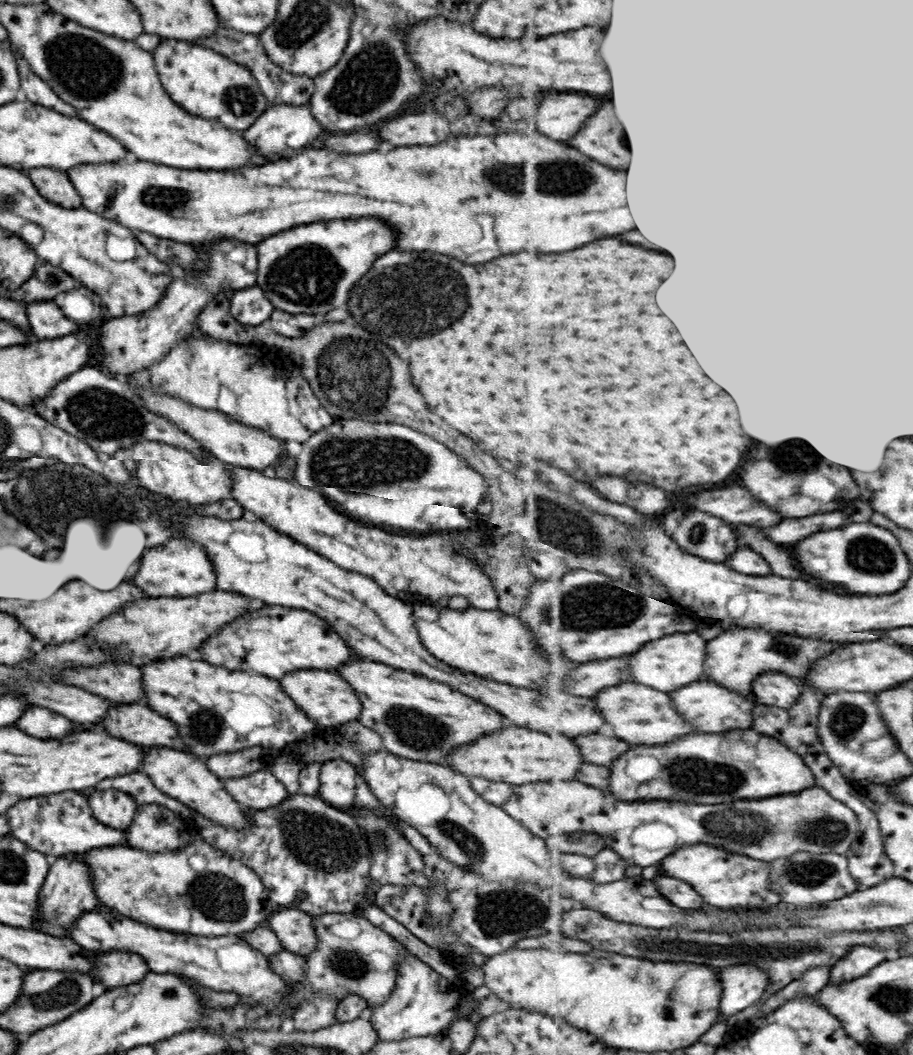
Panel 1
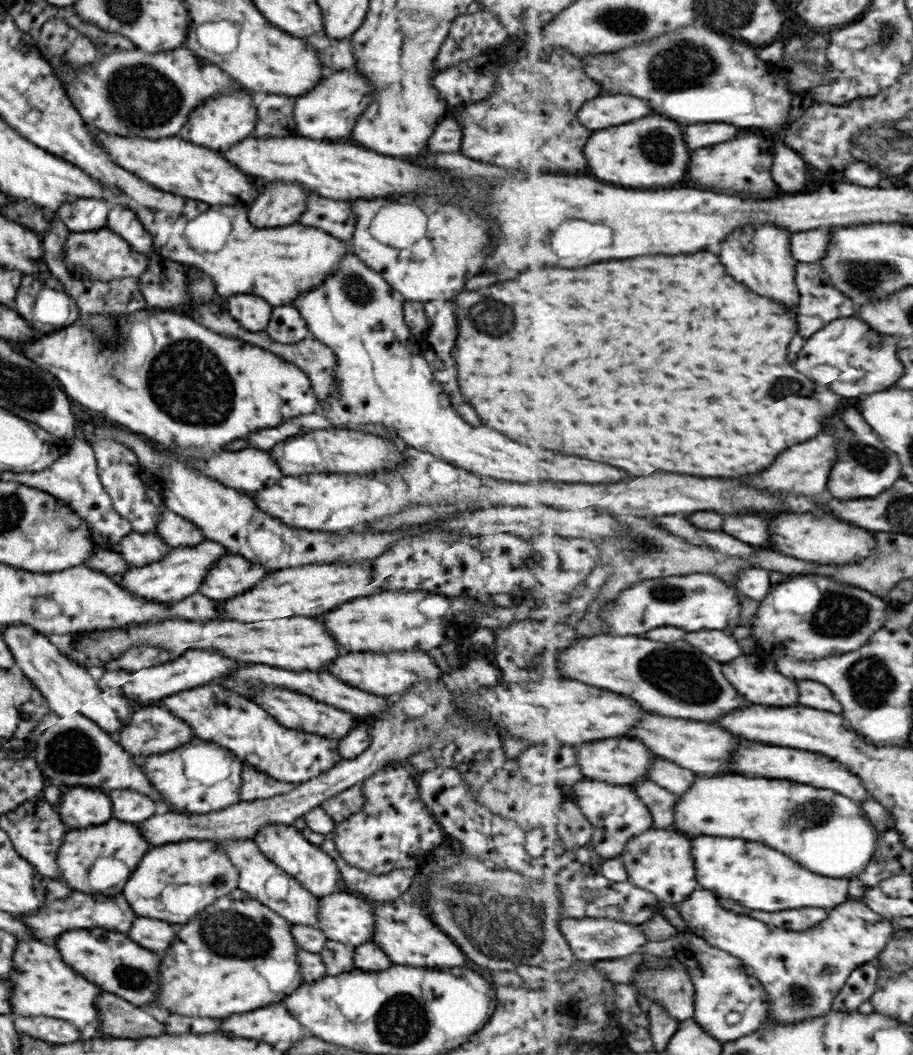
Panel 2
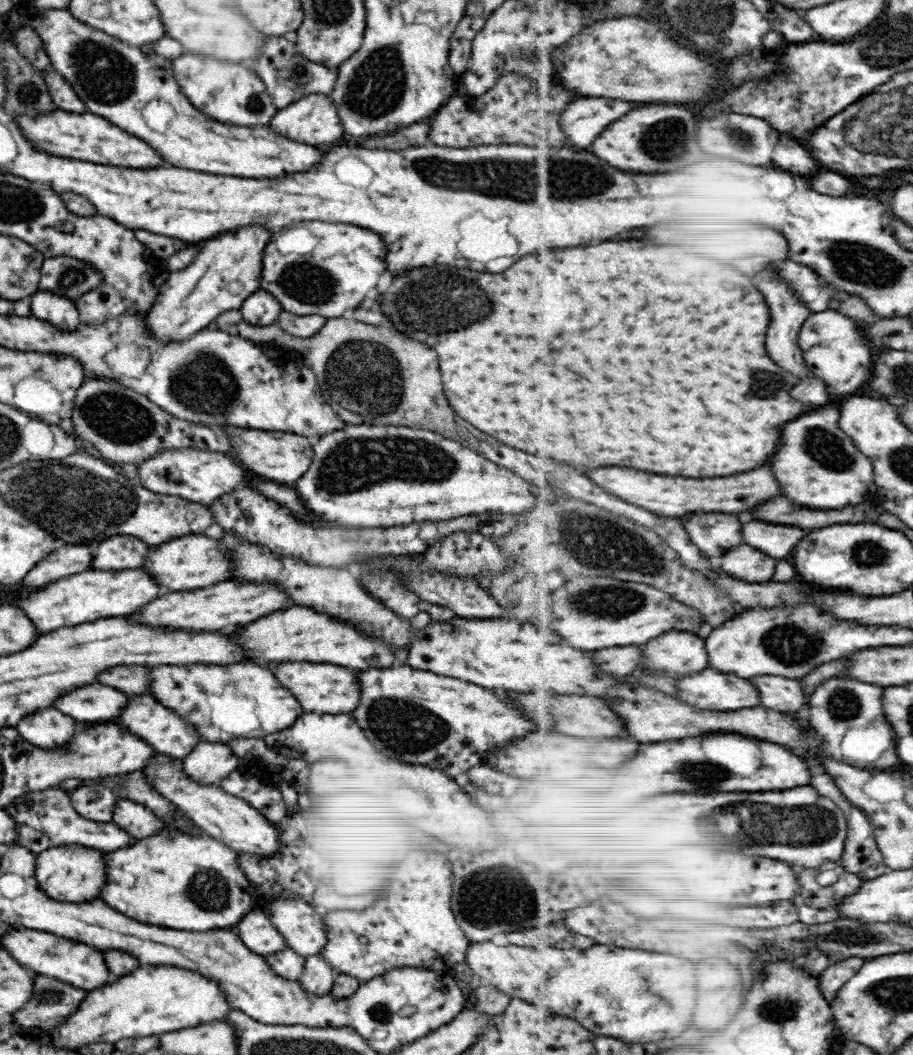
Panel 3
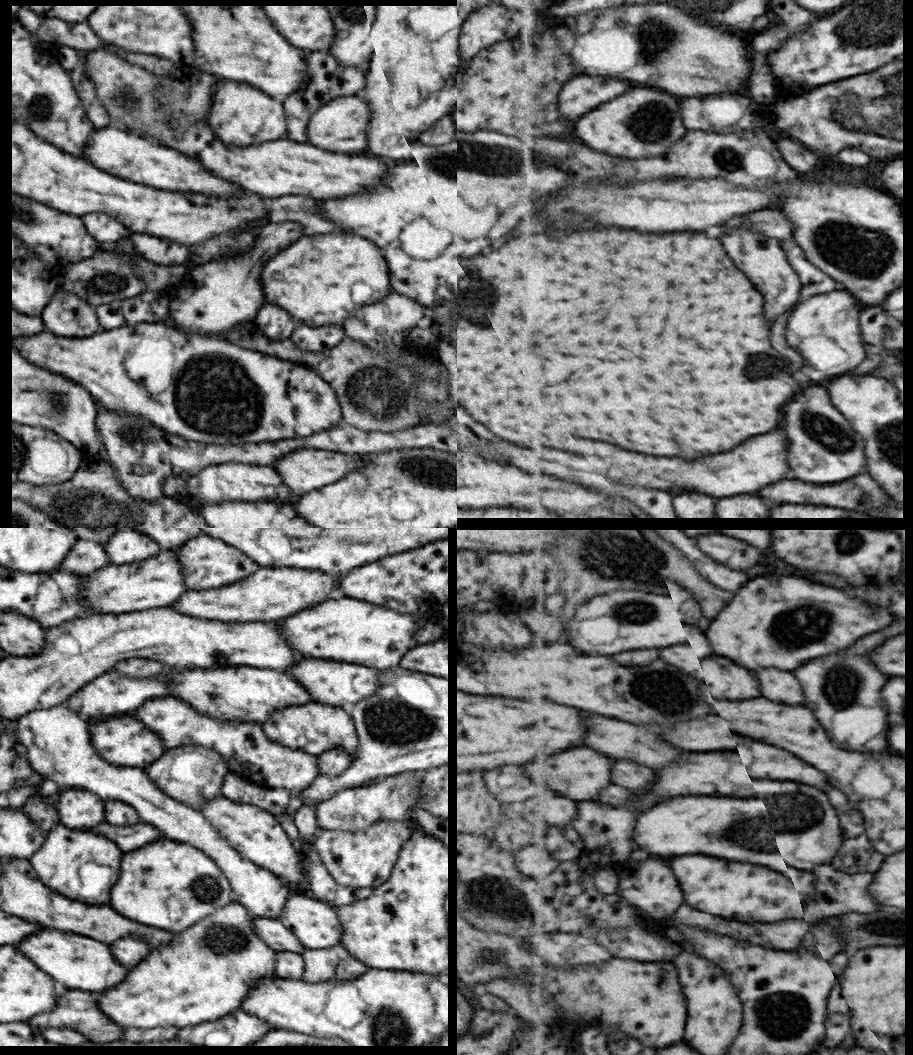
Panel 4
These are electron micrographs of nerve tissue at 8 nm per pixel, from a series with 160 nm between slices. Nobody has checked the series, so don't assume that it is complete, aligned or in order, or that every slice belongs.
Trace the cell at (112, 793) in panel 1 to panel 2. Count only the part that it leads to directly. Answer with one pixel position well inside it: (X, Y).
(80, 807)

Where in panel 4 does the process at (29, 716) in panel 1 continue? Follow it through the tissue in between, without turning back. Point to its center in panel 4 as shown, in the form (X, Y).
(59, 745)

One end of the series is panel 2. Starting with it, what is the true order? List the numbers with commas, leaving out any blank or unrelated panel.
2, 4, 3, 1

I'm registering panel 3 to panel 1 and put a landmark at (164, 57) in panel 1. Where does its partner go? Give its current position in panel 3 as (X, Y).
(177, 60)

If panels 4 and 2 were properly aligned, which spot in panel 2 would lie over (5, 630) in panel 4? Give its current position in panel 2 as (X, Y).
(1, 635)

